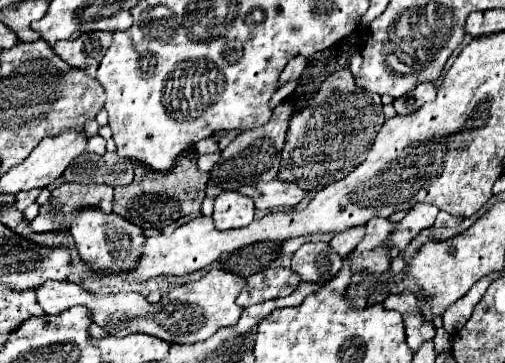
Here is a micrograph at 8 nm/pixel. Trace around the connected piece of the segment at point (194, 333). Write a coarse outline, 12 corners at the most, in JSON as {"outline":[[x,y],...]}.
{"outline":[[212,269],[148,303],[70,281],[36,289],[46,313],[86,307],[106,333],[198,343],[238,321],[242,277]]}

